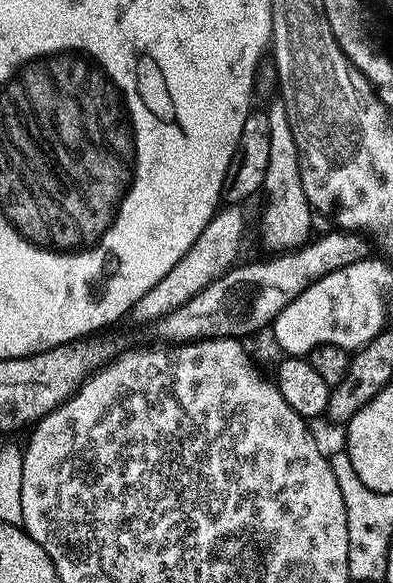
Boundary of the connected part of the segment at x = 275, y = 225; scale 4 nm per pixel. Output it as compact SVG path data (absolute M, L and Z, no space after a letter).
M276 100L267 106L267 125L271 128L271 153L267 159L267 176L263 187L265 211L261 214L261 238L278 251L291 251L310 241L315 211L307 200L301 153L295 144L289 113L284 101Z

